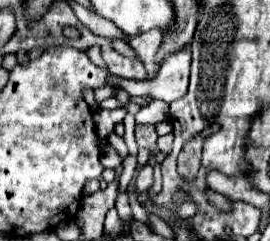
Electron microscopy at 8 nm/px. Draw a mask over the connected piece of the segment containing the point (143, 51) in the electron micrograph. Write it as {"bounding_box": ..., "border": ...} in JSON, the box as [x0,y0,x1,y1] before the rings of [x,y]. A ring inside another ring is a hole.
{"bounding_box":[128,31,162,79],"border":[[[148,31],[148,35],[138,35],[138,37],[128,39],[128,45],[134,47],[138,57],[142,59],[144,69],[146,69],[150,79],[156,77],[160,71],[160,63],[156,63],[156,53],[160,49],[160,43],[162,43],[160,31]]]}

